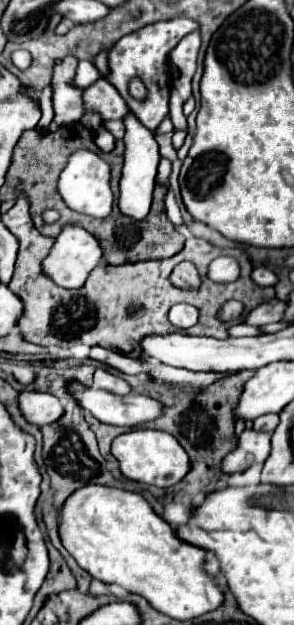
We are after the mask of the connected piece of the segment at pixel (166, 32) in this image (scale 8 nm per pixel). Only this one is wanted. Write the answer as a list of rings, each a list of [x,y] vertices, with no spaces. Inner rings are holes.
[[[186,17],[150,23],[150,25],[134,31],[130,35],[124,35],[120,41],[116,41],[116,45],[112,47],[108,54],[110,72],[107,76],[107,81],[116,87],[116,91],[122,95],[122,99],[130,107],[130,113],[134,113],[136,119],[146,129],[150,129],[150,131],[156,131],[158,125],[162,123],[162,119],[169,114],[172,81],[168,77],[168,65],[166,65],[168,55],[178,45],[178,41],[184,35],[188,35],[190,31],[194,31],[194,29],[198,29],[198,23],[194,23],[192,19],[186,19]],[[132,77],[142,77],[142,81],[148,87],[148,99],[136,101],[136,99],[130,97],[130,93],[128,93],[128,81]]]

